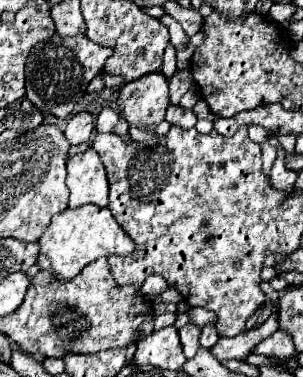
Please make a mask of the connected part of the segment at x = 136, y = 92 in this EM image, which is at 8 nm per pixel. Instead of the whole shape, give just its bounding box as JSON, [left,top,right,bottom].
[116,73,170,127]

